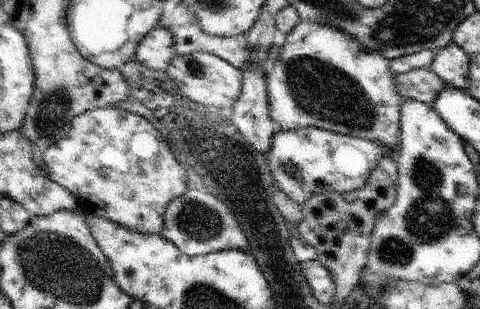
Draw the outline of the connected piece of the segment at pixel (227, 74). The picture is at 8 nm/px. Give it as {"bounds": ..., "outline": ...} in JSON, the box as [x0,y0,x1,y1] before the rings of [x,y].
{"bounds":[166,51,243,110],"outline":[[[199,51],[175,57],[166,70],[176,88],[192,103],[214,110],[231,107],[240,97],[243,77],[241,70],[225,62],[217,55]]]}

